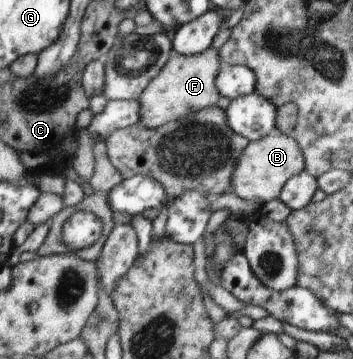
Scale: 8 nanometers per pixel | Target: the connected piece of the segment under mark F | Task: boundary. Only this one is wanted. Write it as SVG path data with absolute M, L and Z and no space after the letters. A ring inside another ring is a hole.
M210 47L202 53L185 56L176 53L168 61L152 84L139 97L141 102L141 125L148 128L159 128L171 121L182 120L191 113L199 112L207 107L214 107L220 99L220 92L216 89L216 76L222 62L216 48Z

